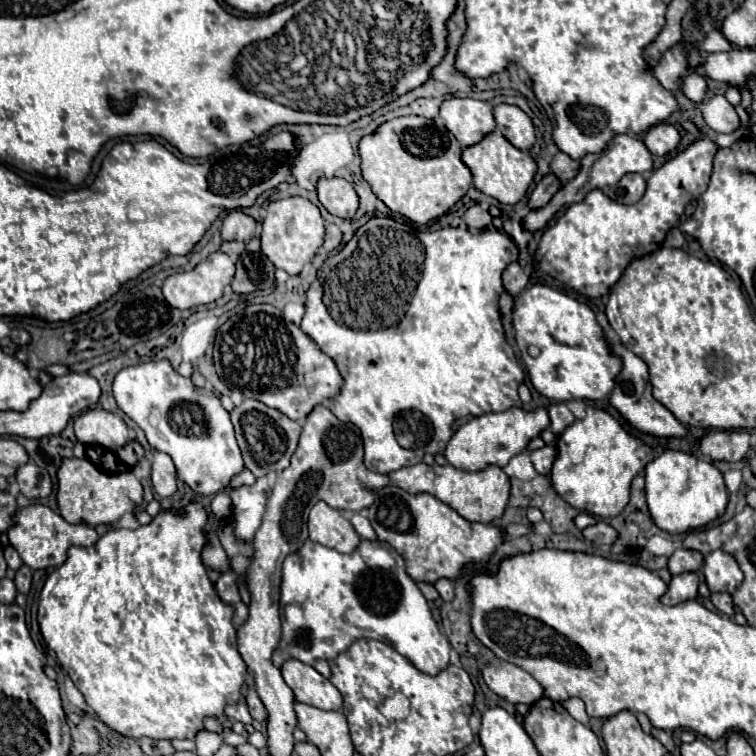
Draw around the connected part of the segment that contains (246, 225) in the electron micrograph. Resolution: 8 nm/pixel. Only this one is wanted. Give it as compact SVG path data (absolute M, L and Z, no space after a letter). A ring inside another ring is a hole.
M232 210L222 224L222 240L238 240L238 242L248 242L254 236L256 222L254 218L246 216L242 210Z

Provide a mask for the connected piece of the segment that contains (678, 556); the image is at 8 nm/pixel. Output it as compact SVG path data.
M676 550L672 556L670 556L670 562L668 562L668 570L670 574L682 574L682 572L696 572L700 570L704 564L704 556L696 550Z

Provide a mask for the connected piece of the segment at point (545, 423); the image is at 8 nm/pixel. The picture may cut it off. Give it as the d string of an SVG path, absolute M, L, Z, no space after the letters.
M508 408L504 412L482 414L478 418L472 418L468 424L460 426L460 430L448 442L444 456L452 466L460 470L468 470L468 472L482 470L490 464L504 468L510 462L510 458L526 452L528 442L540 436L540 432L546 430L548 426L550 426L550 420L548 420L546 408L536 408L536 410Z

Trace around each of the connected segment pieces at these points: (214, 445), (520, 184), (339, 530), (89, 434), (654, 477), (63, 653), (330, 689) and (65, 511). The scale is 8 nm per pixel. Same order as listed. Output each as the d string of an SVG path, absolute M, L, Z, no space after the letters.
M168 360L120 370L114 378L114 398L120 410L146 432L150 446L172 456L178 478L194 492L216 494L244 468L230 414L222 408L214 392L196 388L192 380L180 376Z
M492 132L482 142L464 148L462 160L474 176L474 186L482 194L492 196L502 204L518 204L526 196L536 174L536 162L530 158L530 154L514 148L504 136L500 136L500 132Z
M318 502L310 510L308 518L308 532L310 540L334 548L338 552L354 552L360 544L360 536L352 528L352 524L340 516L338 510L330 508L326 502Z
M86 410L80 414L74 420L74 432L82 444L100 444L108 450L118 450L130 442L122 416L106 410Z
M676 450L664 452L646 466L644 494L652 520L660 530L670 534L684 534L714 522L724 514L728 504L728 490L720 470L712 462Z
M190 504L184 508L184 512L160 512L148 526L140 526L136 530L110 530L106 532L94 546L82 548L72 546L68 550L68 560L48 576L42 594L40 594L40 606L38 606L38 622L40 632L46 640L48 648L56 652L56 658L60 660L62 668L68 672L76 688L82 692L86 704L96 712L96 716L110 726L112 730L128 736L128 738L194 738L204 728L204 718L208 716L222 716L224 708L228 704L236 704L242 694L240 688L246 680L246 668L244 660L240 660L240 654L236 652L236 630L232 626L232 606L224 604L216 592L214 586L208 580L206 568L200 560L200 550L206 544L202 526L206 526L208 514L200 504Z
M288 660L282 668L284 682L292 688L294 698L298 702L322 708L322 710L340 710L342 708L342 694L338 688L318 674L312 666L302 664L298 660Z
M66 458L58 470L58 506L60 514L68 522L88 522L90 526L114 524L126 512L134 512L144 500L144 490L140 480L128 470L120 474L102 474L88 460Z

